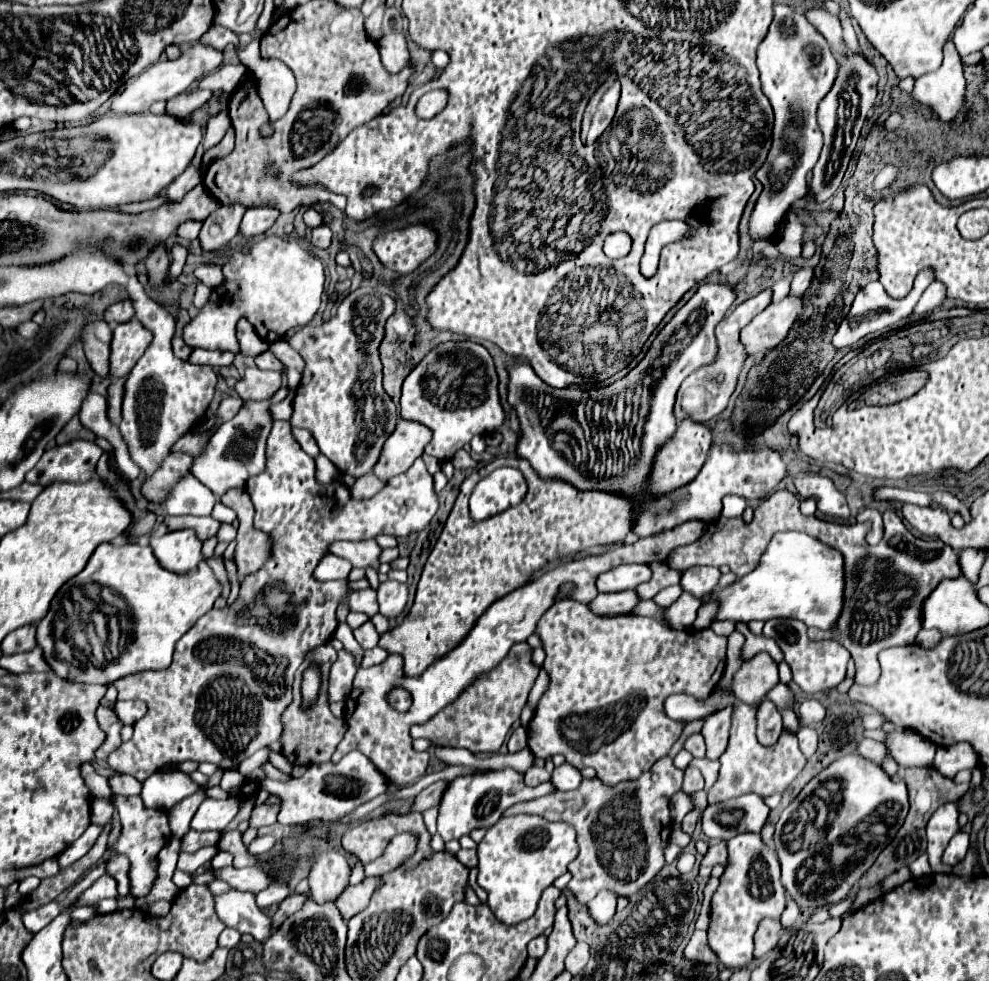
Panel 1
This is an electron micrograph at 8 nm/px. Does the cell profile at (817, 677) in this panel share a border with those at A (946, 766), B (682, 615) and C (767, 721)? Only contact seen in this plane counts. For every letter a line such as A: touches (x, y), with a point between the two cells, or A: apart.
A: apart
B: apart
C: apart

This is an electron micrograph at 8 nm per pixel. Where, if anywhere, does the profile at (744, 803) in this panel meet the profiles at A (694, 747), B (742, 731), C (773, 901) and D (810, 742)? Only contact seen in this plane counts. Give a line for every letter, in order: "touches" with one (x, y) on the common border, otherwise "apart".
A: apart
B: touches (737, 797)
C: touches (742, 833)
D: apart

